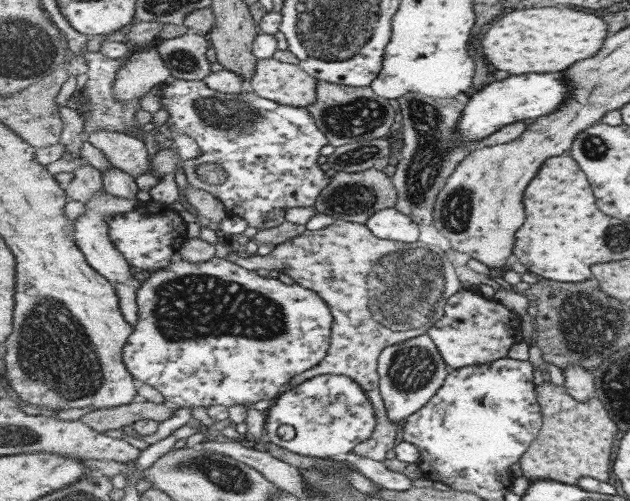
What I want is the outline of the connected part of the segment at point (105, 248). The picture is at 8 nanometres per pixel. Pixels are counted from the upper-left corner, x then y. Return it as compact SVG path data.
M105 192L101 196L97 194L89 202L85 202L85 216L81 216L81 218L75 220L75 238L77 239L77 245L85 253L89 264L97 272L104 275L105 278L108 278L114 285L119 283L131 284L131 282L135 282L135 276L131 272L130 262L110 238L110 226L107 223L107 218L111 213L121 214L131 212L131 210L135 210L140 204L137 198L119 198L119 196L113 196L113 194Z

